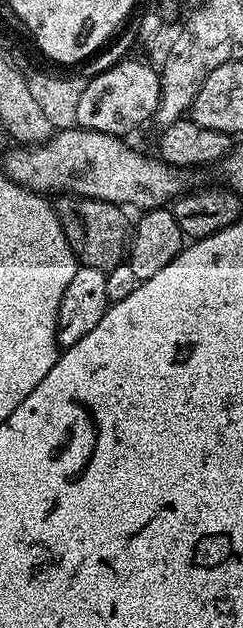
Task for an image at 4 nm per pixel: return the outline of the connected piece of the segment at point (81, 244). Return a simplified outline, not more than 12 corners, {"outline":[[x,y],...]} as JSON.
{"outline":[[66,194],[54,206],[83,266],[107,273],[130,243],[123,206]]}

